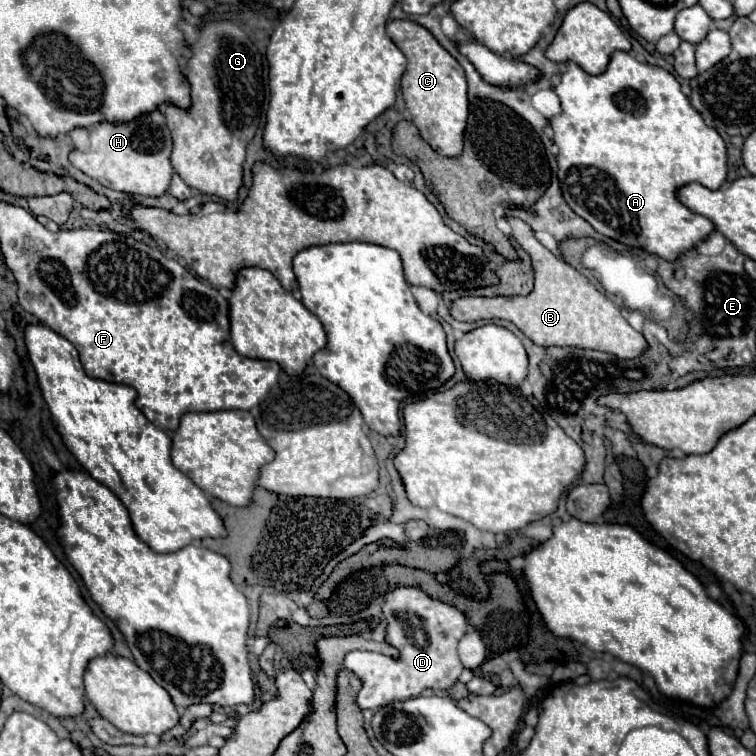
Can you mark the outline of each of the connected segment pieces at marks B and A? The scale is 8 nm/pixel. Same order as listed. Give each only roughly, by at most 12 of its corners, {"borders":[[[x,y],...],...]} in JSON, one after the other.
{"borders":[[[520,218],[526,296],[462,296],[450,316],[502,318],[534,344],[636,358],[644,336]],[[566,62],[548,122],[568,206],[664,260],[726,144],[660,66]]]}

